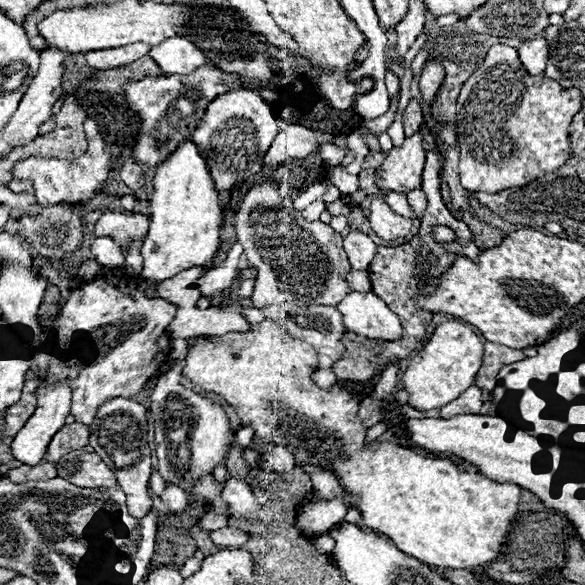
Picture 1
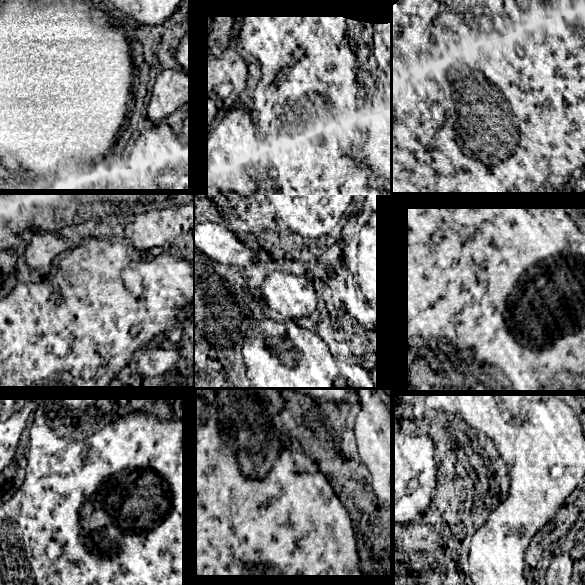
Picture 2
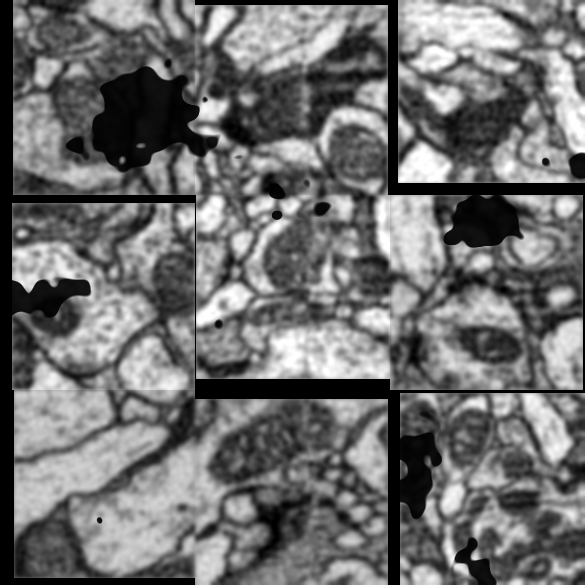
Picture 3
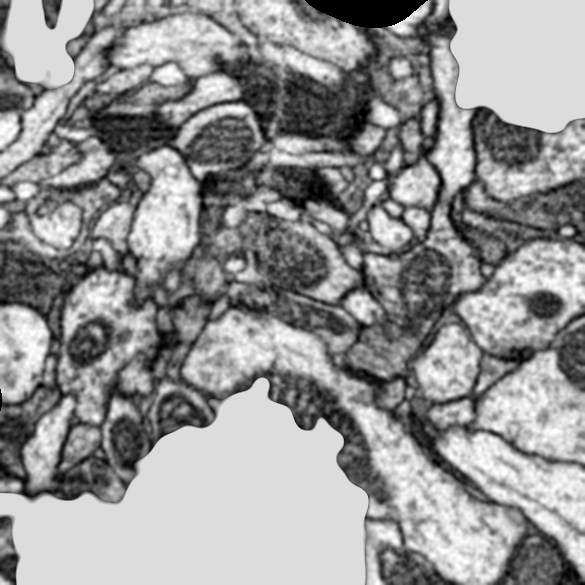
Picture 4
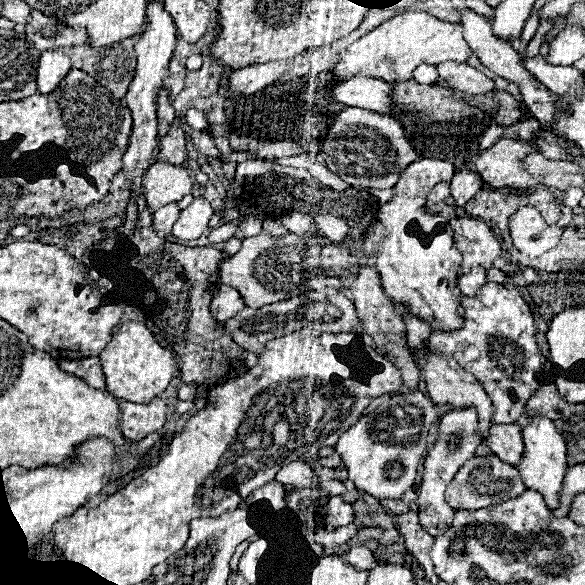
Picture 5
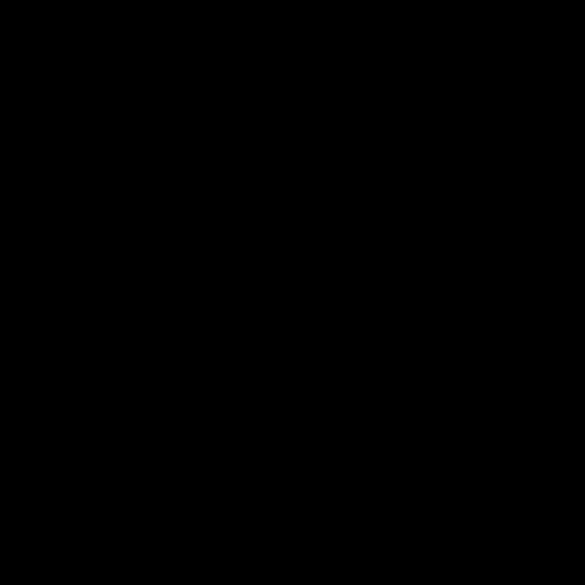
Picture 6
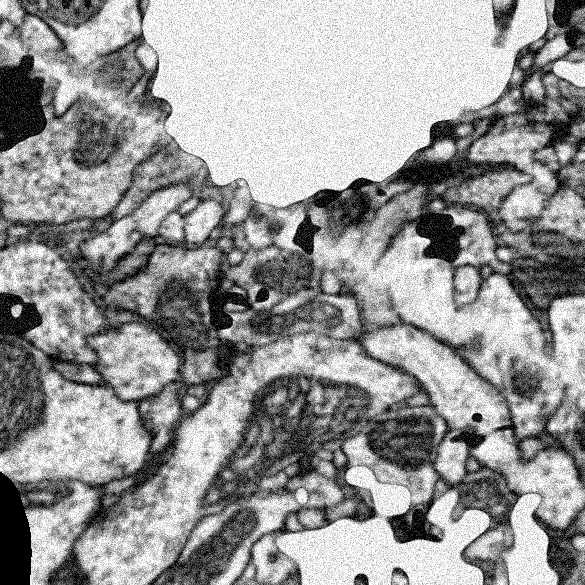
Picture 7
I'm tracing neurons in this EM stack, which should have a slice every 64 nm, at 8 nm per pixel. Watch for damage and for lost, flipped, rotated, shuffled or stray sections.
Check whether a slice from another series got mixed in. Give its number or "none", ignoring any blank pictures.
2

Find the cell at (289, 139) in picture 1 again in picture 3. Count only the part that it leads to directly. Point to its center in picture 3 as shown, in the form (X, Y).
(295, 149)

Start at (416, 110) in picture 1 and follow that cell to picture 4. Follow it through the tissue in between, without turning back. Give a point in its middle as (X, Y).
(411, 141)

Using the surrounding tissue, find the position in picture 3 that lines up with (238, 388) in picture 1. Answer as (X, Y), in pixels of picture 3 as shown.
(347, 411)

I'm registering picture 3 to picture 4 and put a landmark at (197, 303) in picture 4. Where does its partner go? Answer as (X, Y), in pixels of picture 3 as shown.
(376, 315)

